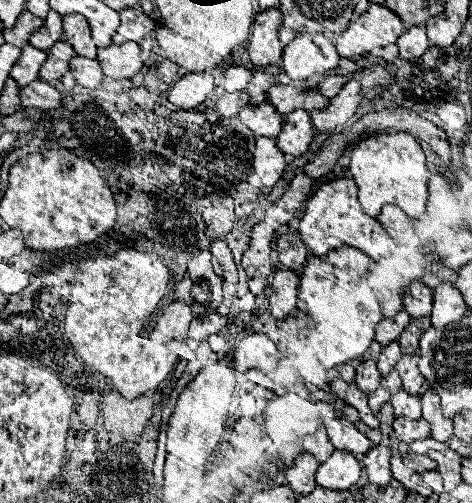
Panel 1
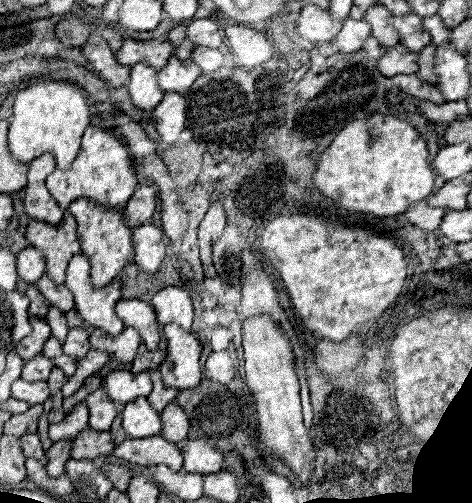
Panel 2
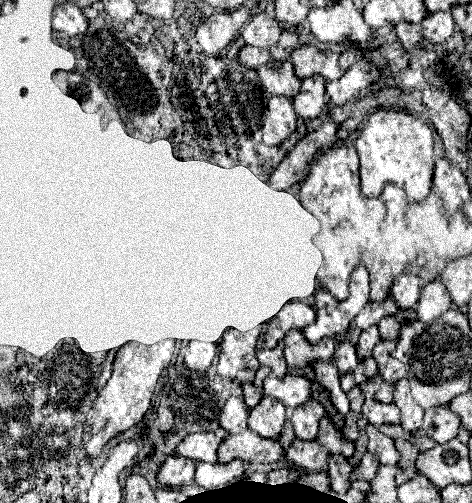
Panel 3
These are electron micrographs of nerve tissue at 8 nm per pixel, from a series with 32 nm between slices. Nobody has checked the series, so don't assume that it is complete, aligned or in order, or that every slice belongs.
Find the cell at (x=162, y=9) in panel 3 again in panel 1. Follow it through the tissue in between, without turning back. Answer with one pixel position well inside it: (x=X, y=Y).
(x=120, y=62)

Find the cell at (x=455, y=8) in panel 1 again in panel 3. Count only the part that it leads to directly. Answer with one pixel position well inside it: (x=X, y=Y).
(x=471, y=19)

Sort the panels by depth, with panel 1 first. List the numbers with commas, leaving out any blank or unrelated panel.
1, 2, 3

